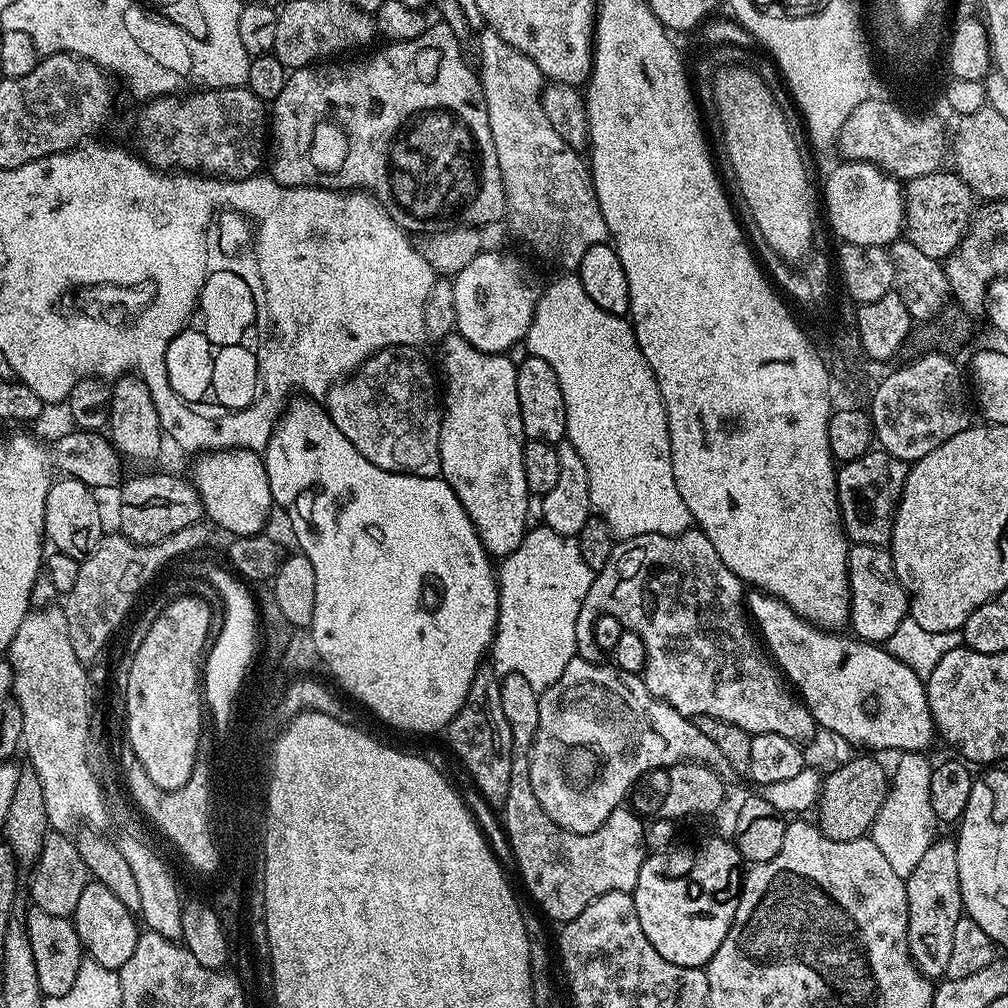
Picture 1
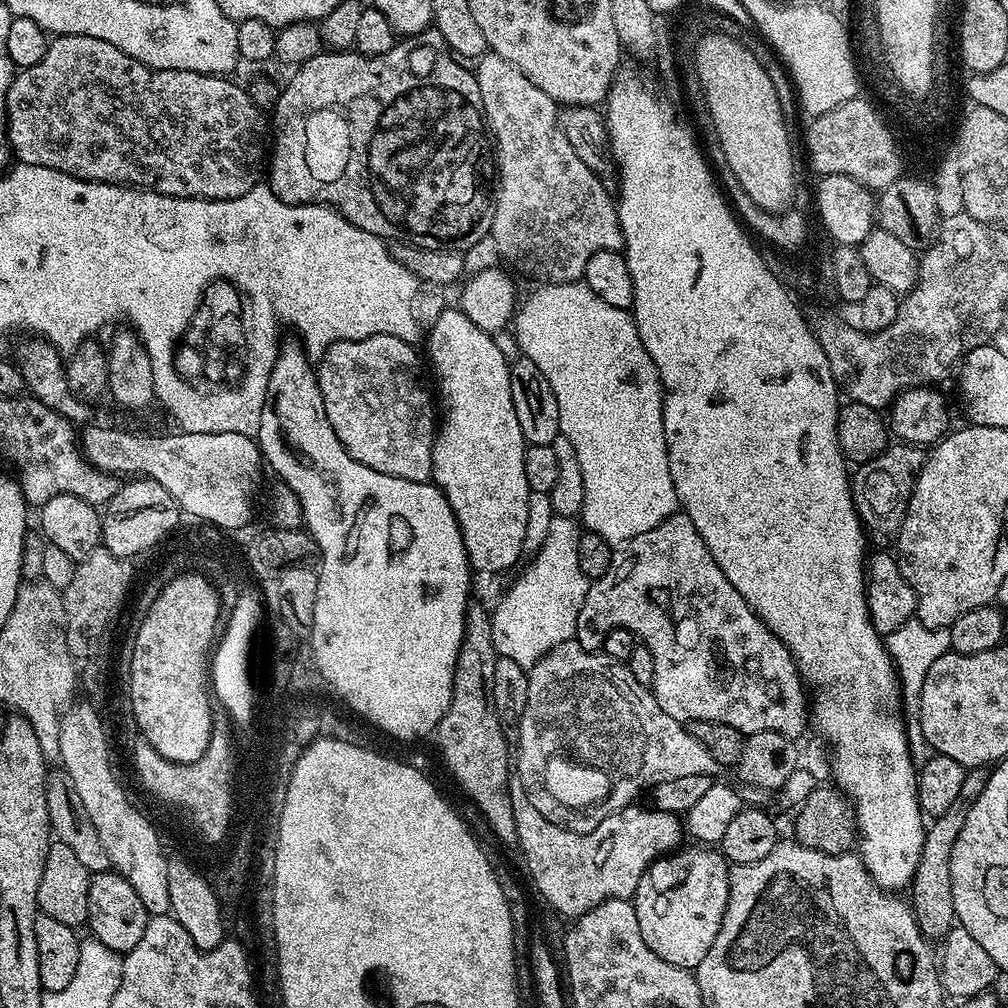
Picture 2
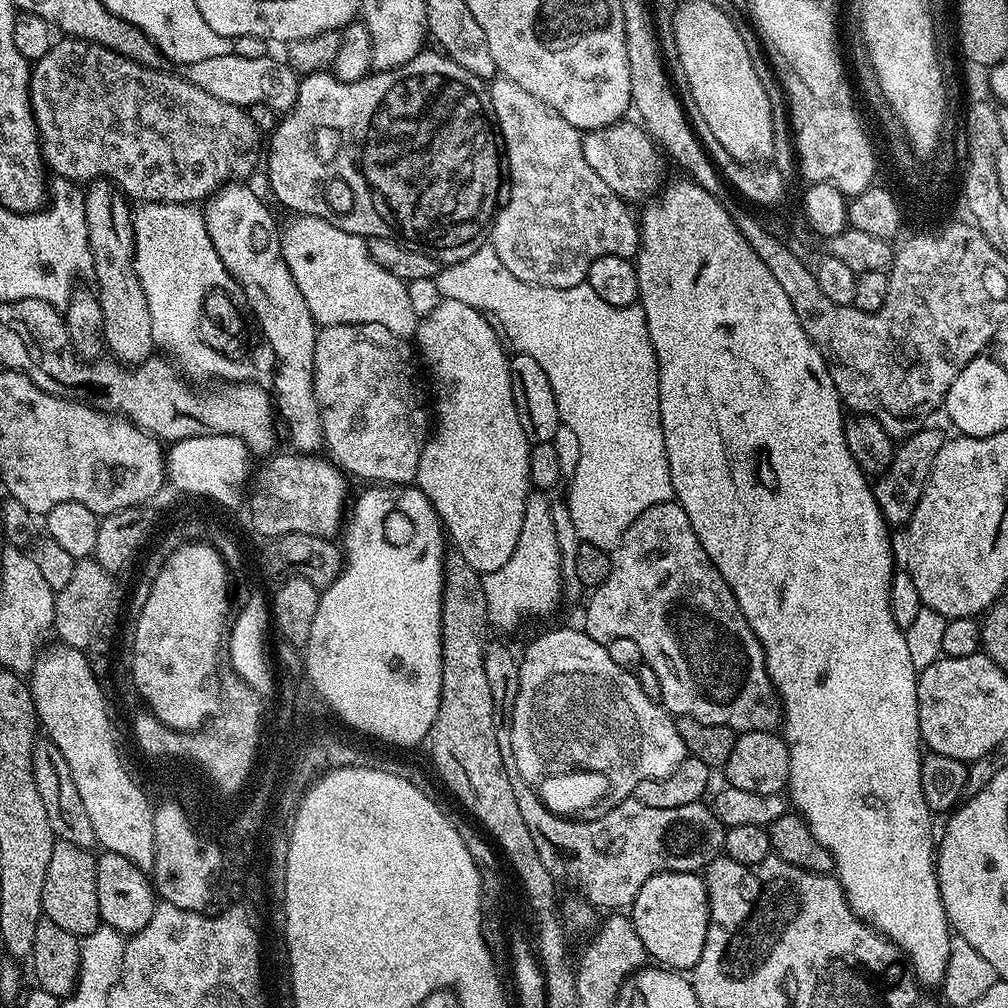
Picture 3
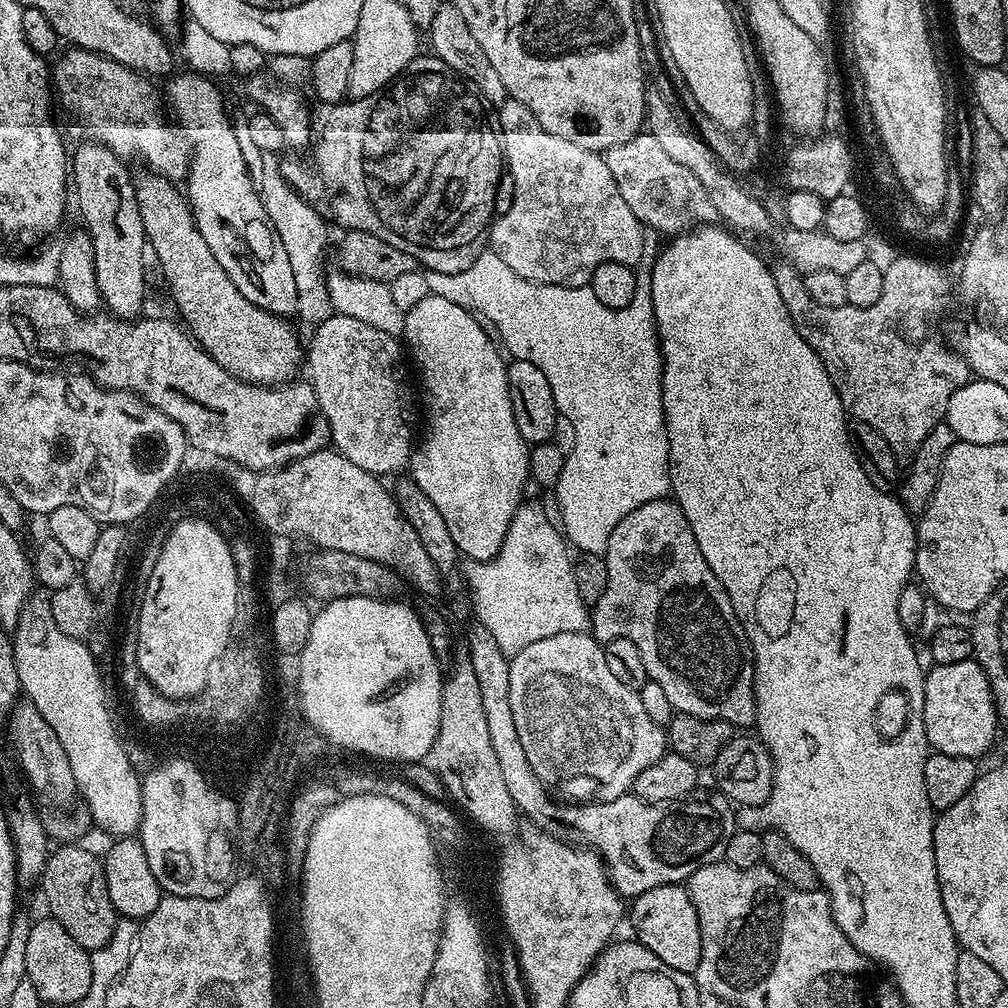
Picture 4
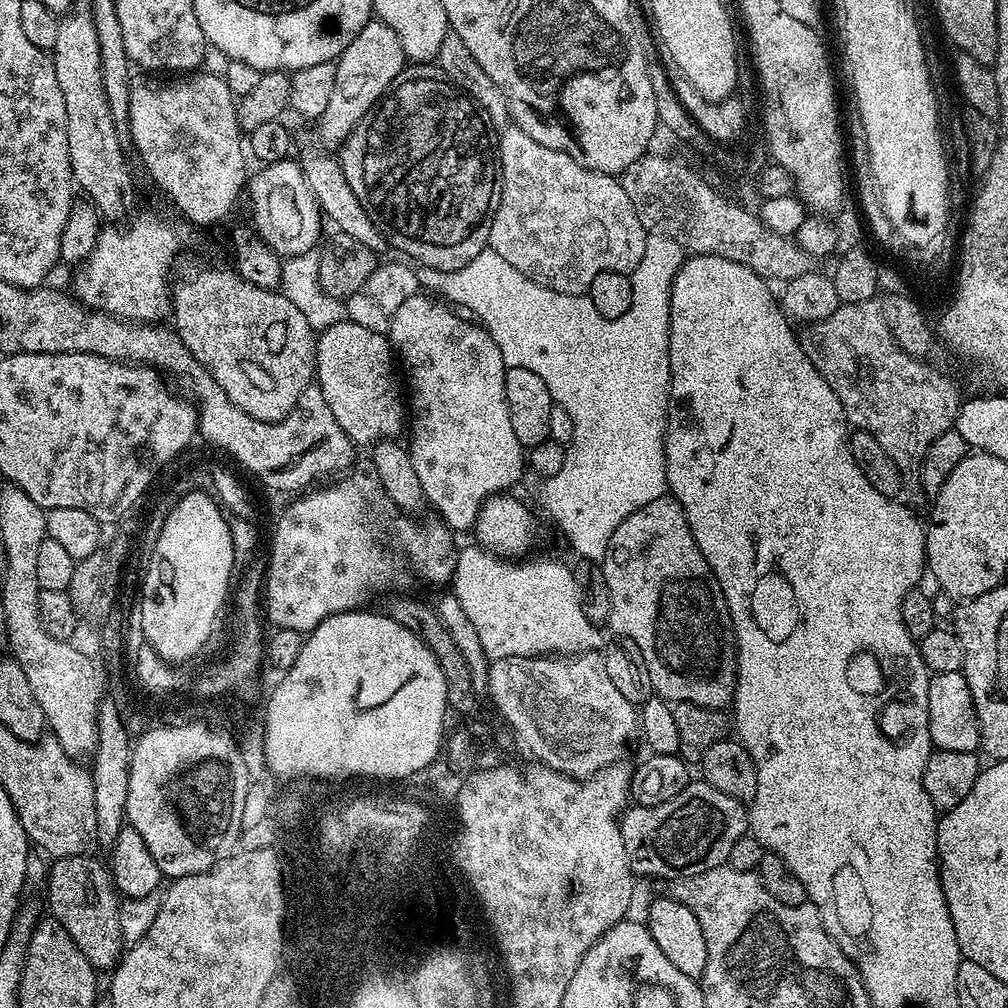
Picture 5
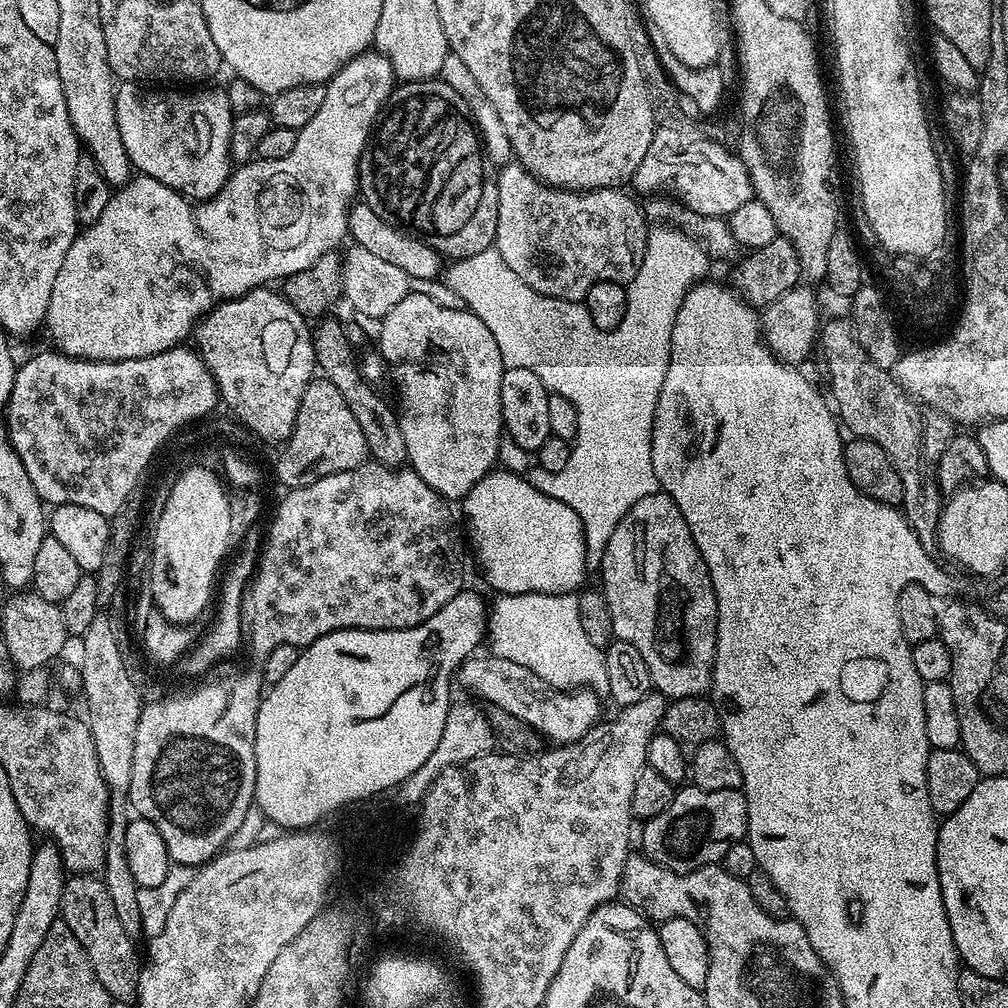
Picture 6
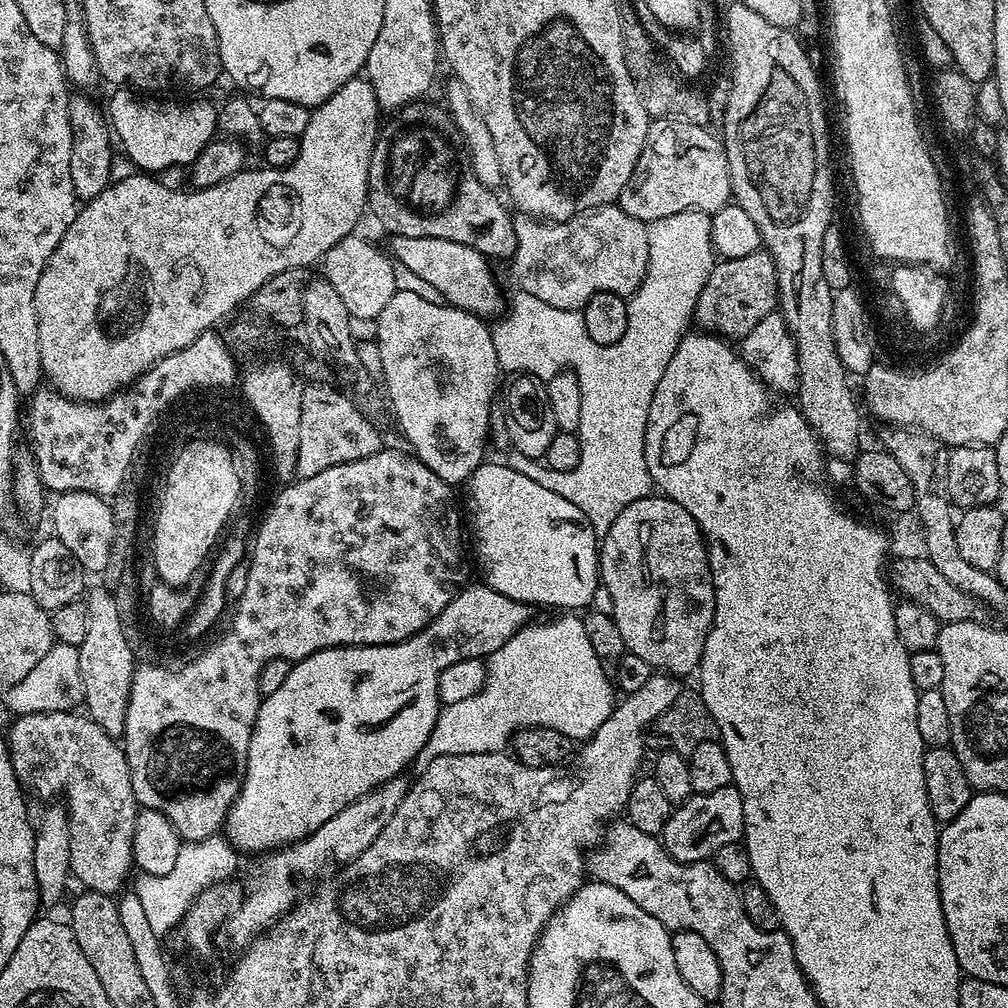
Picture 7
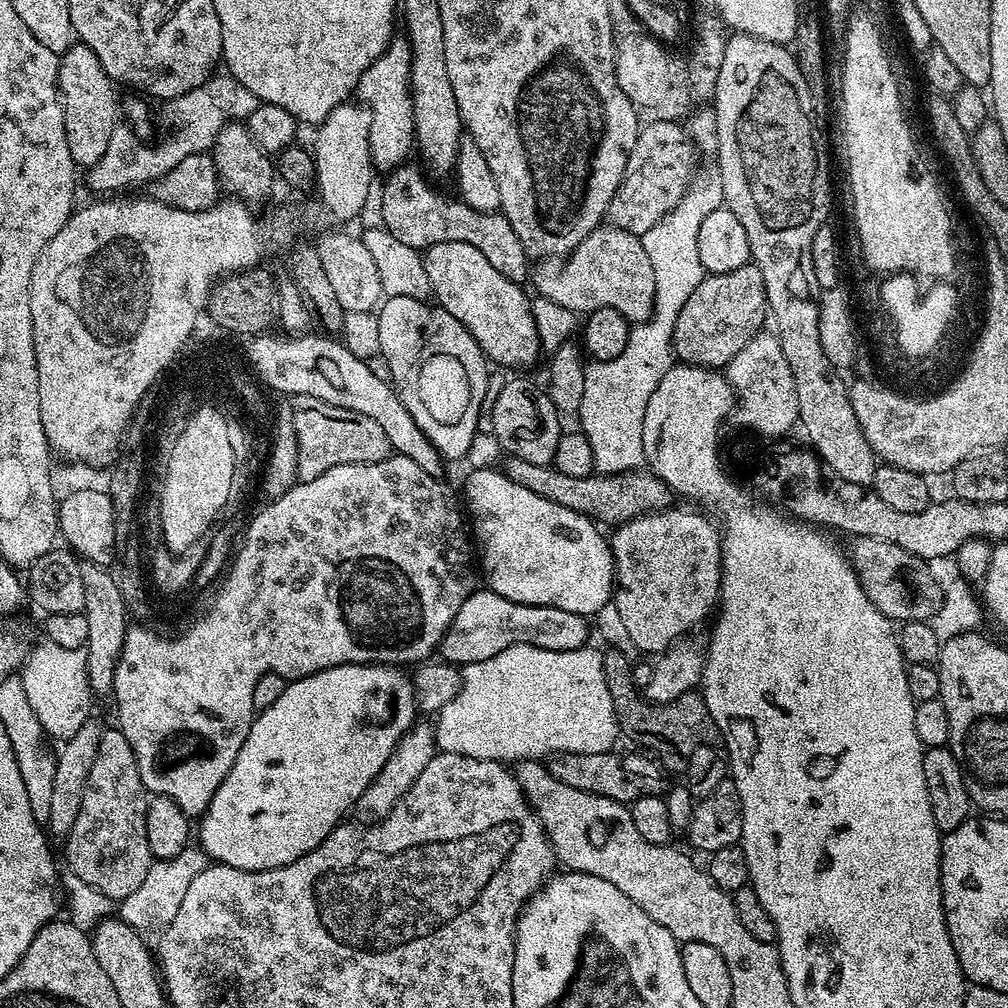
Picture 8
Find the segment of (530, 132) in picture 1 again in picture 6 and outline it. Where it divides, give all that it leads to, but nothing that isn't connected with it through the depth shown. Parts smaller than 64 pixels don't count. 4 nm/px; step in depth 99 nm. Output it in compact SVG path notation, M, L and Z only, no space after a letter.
M518 162L503 165L499 169L499 172L500 177L497 178L496 184L494 180L494 191L498 198L498 226L496 227L494 246L498 250L498 254L502 254L506 266L510 266L510 270L514 270L514 274L518 274L518 278L522 278L522 282L526 282L526 286L538 290L538 294L542 294L543 296L580 302L583 301L585 294L590 290L590 286L594 286L598 282L609 280L610 282L618 282L627 286L636 277L646 254L646 242L648 241L650 224L646 219L645 213L642 211L641 205L639 208L624 193L624 190L620 188L594 188L579 192L567 188L554 188L541 184L539 178L528 173Z

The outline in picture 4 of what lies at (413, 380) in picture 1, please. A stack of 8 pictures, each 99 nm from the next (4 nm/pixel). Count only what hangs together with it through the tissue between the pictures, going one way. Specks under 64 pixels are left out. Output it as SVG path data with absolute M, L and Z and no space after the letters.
M339 314L328 316L315 325L313 332L316 333L312 341L306 344L307 379L328 423L331 447L379 478L387 478L391 472L400 472L403 468L405 471L414 451L412 423L416 420L416 404L412 401L412 388L404 369L405 353L401 341L390 334L382 334L382 330L374 330L374 326L366 326L366 322L358 322L358 318Z

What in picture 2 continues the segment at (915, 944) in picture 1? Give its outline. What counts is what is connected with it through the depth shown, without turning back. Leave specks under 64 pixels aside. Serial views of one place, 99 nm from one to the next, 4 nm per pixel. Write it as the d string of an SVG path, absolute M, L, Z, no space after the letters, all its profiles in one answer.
M970 768L965 771L962 791L958 794L958 802L946 810L946 814L935 817L927 825L922 842L922 854L918 858L916 873L910 885L910 903L913 912L916 913L916 921L920 927L920 933L929 941L943 941L944 936L956 924L954 914L954 894L950 882L950 854L954 850L954 842L966 822L966 814L971 810L972 804L982 794L982 790L988 781L989 769Z

